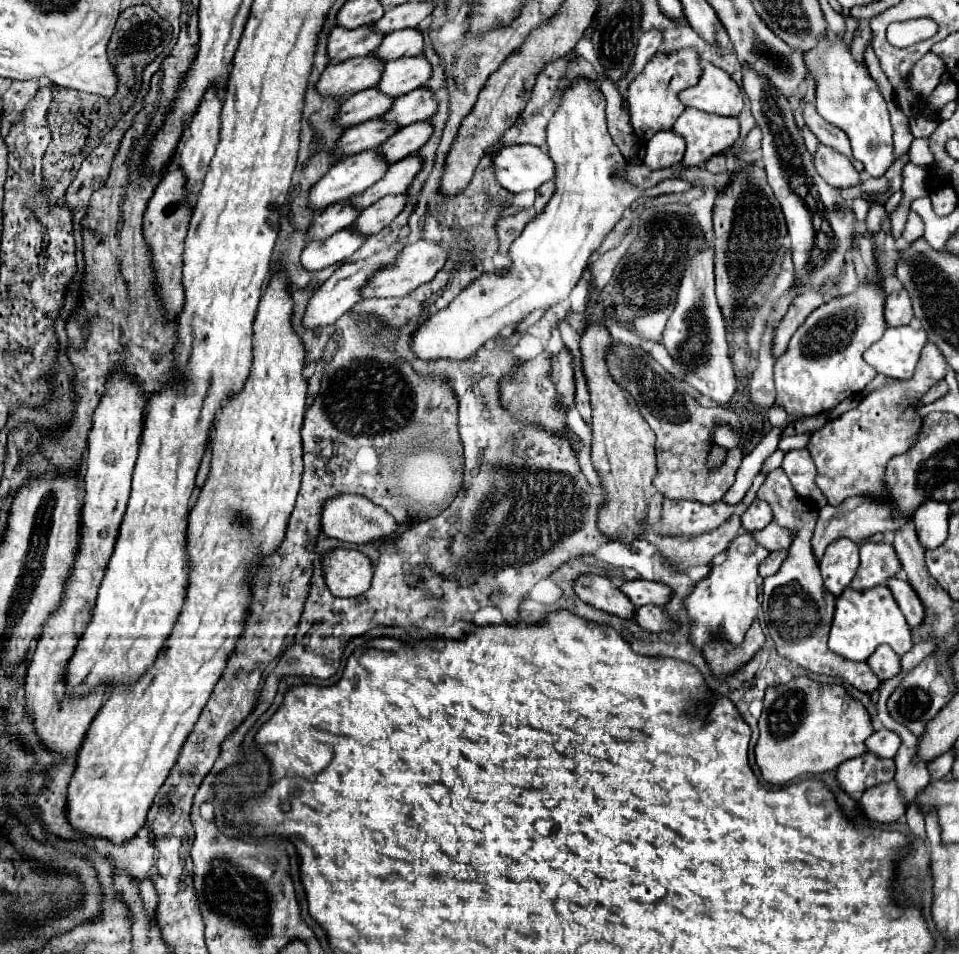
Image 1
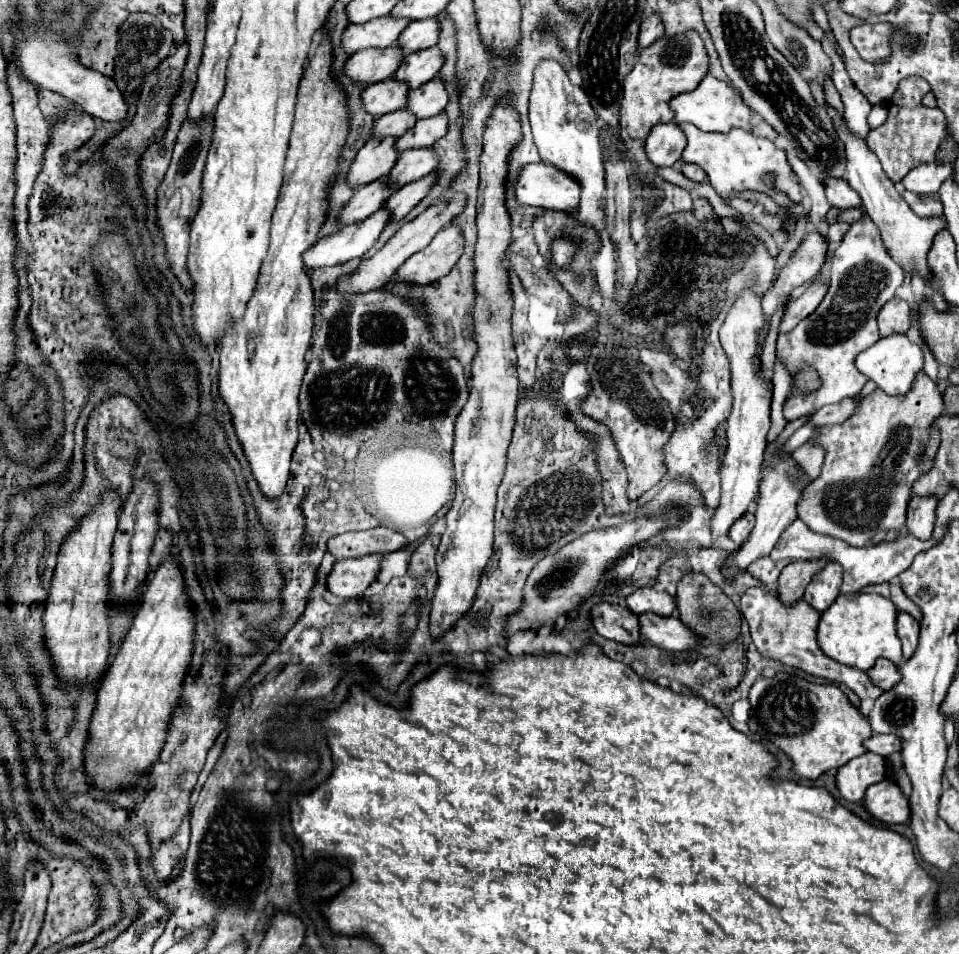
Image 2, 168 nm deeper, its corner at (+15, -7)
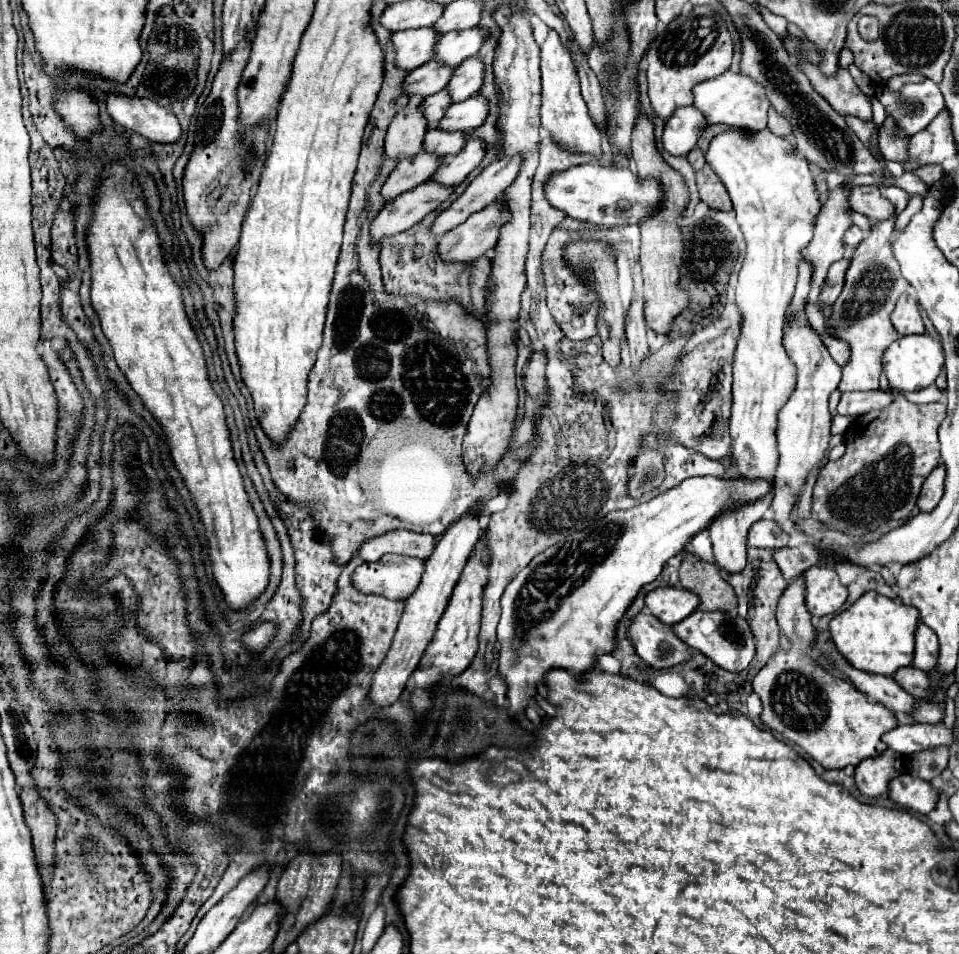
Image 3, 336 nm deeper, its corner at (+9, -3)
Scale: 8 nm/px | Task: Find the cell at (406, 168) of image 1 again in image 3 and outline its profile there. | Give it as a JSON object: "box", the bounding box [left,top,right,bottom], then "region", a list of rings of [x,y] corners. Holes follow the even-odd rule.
{"box":[424,128,466,156],"region":[[[430,128],[424,140],[424,148],[430,148],[430,152],[438,152],[440,156],[448,156],[460,152],[466,144],[466,138],[466,132],[444,132],[438,128]]]}

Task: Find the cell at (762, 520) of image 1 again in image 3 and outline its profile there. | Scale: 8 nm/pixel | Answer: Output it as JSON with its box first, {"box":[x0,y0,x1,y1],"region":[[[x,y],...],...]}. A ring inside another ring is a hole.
{"box":[748,520,788,550],"region":[[[760,520],[758,524],[754,524],[754,528],[750,528],[748,546],[780,550],[780,548],[788,546],[788,534],[776,522]]]}

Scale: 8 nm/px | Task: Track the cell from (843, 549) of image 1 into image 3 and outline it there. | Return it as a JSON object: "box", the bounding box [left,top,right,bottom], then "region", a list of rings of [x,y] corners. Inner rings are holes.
{"box":[804,564,848,616],"region":[[[816,564],[810,566],[804,574],[806,586],[806,608],[812,616],[826,616],[836,614],[848,598],[846,586],[840,582],[834,568]]]}

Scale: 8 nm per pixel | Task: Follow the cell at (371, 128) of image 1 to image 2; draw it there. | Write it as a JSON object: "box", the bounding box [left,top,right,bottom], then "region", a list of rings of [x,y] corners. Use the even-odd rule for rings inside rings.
{"box":[370,110,416,138],"region":[[[396,110],[390,114],[384,114],[374,120],[370,136],[372,138],[400,138],[408,128],[412,128],[416,122],[414,116],[410,116],[408,110]]]}

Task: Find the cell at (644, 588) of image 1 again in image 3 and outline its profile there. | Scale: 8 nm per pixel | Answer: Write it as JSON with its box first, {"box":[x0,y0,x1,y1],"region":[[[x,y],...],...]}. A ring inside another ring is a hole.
{"box":[646,586,700,626],"region":[[[674,586],[656,588],[650,592],[650,596],[646,596],[646,612],[654,614],[668,626],[682,622],[686,616],[698,610],[698,604],[700,598],[694,592]]]}

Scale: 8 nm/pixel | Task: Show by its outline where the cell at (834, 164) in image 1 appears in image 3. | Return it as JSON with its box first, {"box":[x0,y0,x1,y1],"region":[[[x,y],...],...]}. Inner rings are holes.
{"box":[850,186,896,220],"region":[[[856,186],[850,196],[852,210],[868,216],[870,220],[888,220],[896,216],[896,208],[886,200],[876,186]]]}

